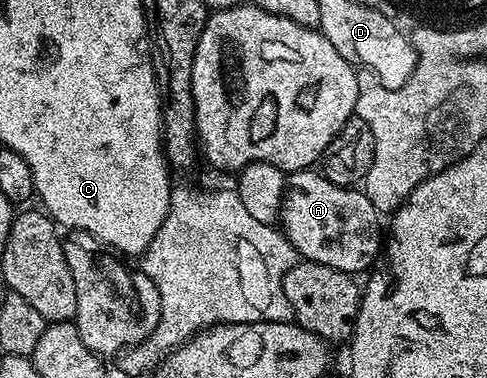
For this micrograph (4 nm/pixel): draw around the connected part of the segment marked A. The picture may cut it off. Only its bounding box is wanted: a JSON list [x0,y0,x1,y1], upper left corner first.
[281,170,381,273]

